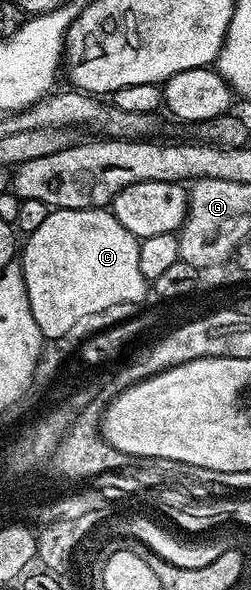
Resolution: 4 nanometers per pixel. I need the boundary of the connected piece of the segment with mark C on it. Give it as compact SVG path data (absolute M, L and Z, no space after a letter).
M101 208L99 210L53 210L49 209L46 221L40 225L34 233L27 235L25 244L22 246L22 253L19 255L18 264L24 273L26 280L26 292L30 296L30 312L34 312L34 320L38 324L38 328L44 333L45 339L57 338L62 336L64 332L74 328L81 320L91 319L93 316L103 315L105 312L115 310L117 308L131 307L131 302L140 302L147 294L150 294L150 284L142 276L142 271L138 269L138 248L140 247L138 239L130 232L126 232L126 228L122 228L122 224L118 224L118 220L112 214L111 209Z

